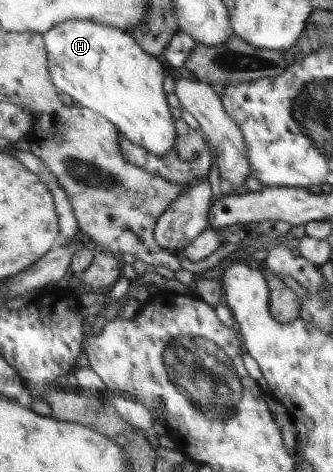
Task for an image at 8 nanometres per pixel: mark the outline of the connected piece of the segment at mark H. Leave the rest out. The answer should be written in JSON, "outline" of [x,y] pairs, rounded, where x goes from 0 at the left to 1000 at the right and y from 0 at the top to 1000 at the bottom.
{"outline":[[[198,42],[132,68],[144,148],[168,189],[213,203],[243,229],[267,229],[342,263],[375,297],[408,305],[435,322],[492,333],[526,314],[532,278],[526,250],[511,239],[498,195],[486,184],[492,163],[511,153],[474,121],[444,114],[378,66],[276,42]]]}

